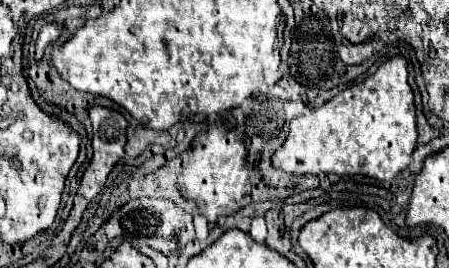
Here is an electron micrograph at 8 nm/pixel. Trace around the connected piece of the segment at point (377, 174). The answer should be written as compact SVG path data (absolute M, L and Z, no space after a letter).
M394 56L362 84L336 94L310 114L294 118L286 142L272 156L272 166L290 174L362 174L384 182L408 168L416 138L418 132L414 94L408 84L408 62L404 56Z

